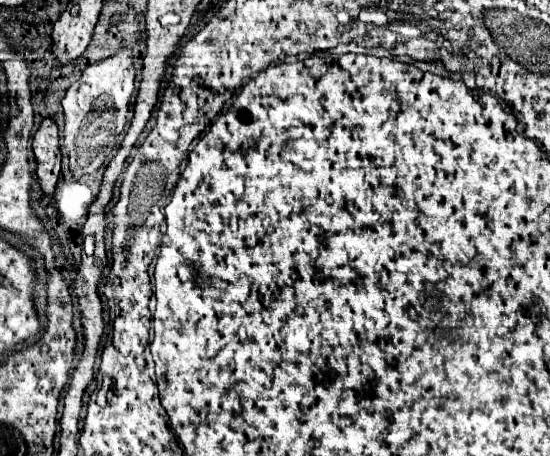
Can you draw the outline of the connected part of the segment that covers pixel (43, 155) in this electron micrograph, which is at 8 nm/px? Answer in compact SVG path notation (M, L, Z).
M44 118L44 122L40 124L38 132L34 134L32 150L38 162L36 174L38 174L40 186L44 194L52 194L60 176L60 164L62 164L58 124L52 118Z

